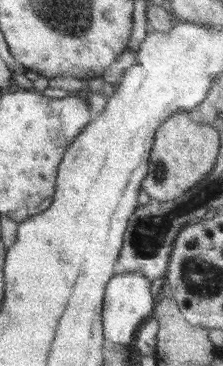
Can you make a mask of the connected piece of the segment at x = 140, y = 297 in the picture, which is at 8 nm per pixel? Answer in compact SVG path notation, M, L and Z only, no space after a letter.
M119 272L109 281L107 293L105 294L104 303L104 325L105 339L111 343L120 343L128 349L136 341L137 332L144 325L149 317L154 316L156 309L155 299L153 299L154 282L149 281L141 273L124 273Z

